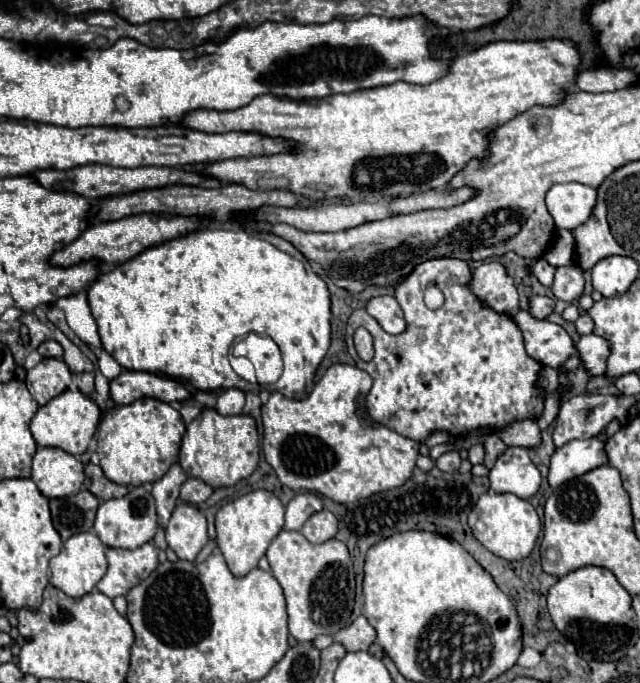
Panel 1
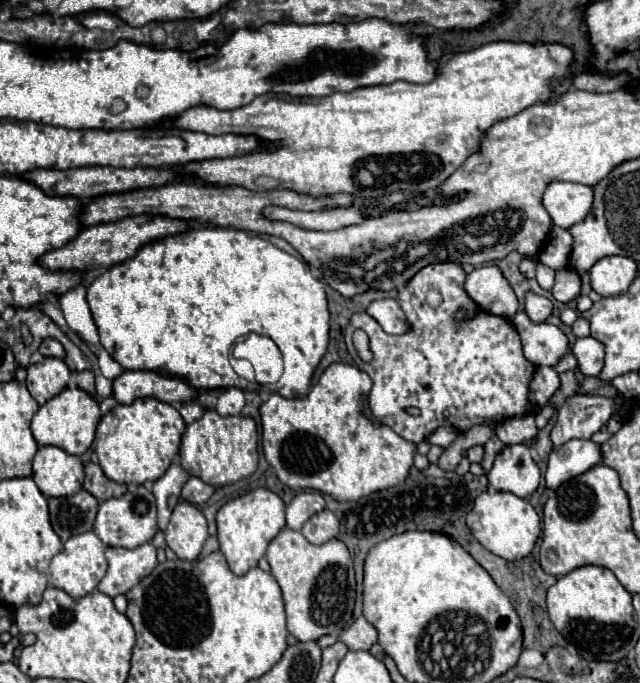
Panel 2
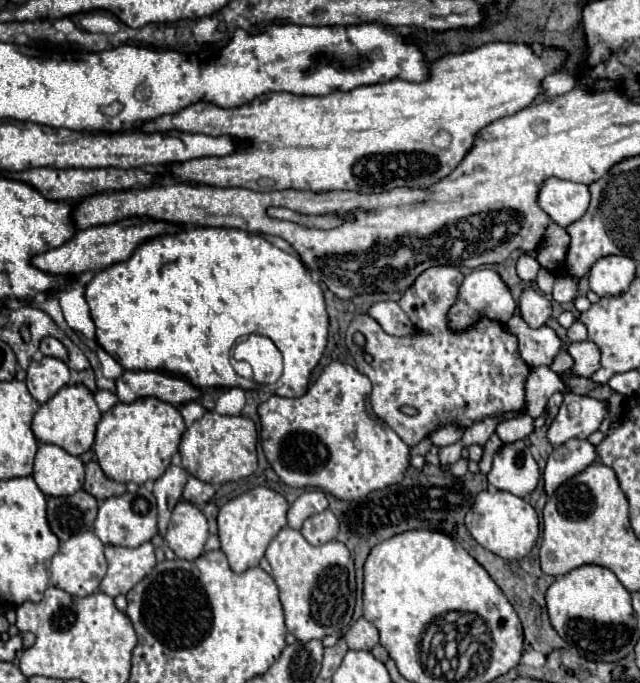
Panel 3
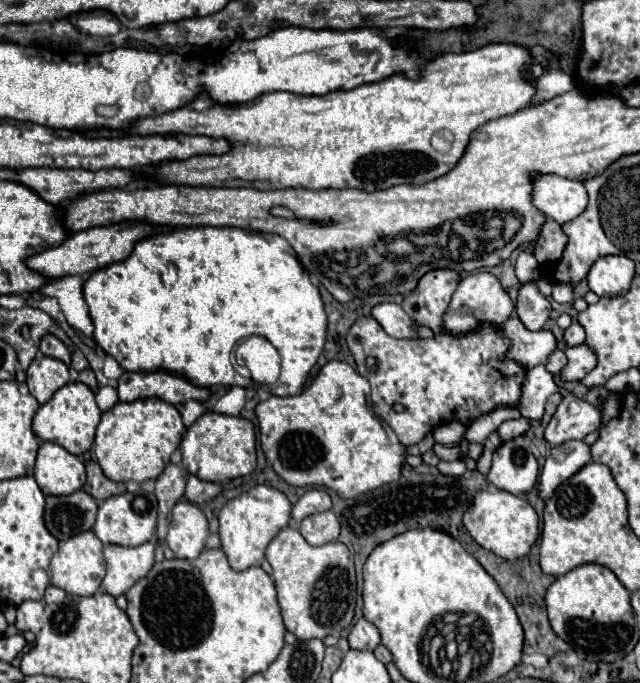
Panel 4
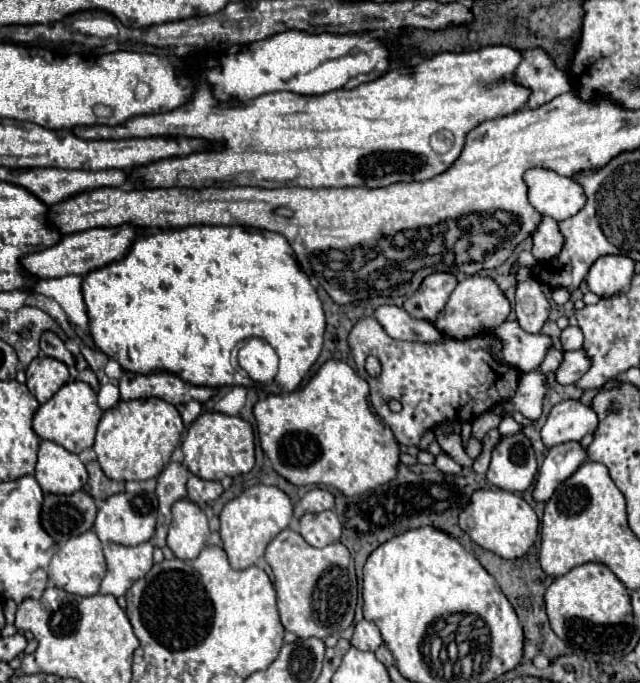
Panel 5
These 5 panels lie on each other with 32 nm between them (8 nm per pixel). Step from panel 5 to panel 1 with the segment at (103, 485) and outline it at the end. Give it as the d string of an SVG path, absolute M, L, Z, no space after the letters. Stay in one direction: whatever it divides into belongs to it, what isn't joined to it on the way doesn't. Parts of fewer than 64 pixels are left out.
M86 464L86 480L84 480L86 490L90 490L98 500L110 500L110 498L120 498L128 494L128 488L122 484L116 484L108 480L102 472L100 466L96 464Z

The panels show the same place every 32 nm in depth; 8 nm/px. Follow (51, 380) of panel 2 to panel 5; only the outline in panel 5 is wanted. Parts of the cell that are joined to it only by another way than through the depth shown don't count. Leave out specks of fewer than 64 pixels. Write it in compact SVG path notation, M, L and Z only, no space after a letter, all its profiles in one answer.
M40 356L32 360L32 364L26 368L28 376L28 388L36 396L40 404L50 400L60 386L68 382L68 368L64 362L48 356Z

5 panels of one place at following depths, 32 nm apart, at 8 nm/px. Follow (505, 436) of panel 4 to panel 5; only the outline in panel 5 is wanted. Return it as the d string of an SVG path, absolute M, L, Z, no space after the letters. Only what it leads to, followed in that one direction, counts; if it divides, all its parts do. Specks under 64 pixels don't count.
M500 406L492 408L492 412L502 418L502 420L500 420L500 426L498 426L498 430L500 430L502 436L508 436L508 434L514 434L514 432L520 432L520 430L522 430L522 426L520 426L510 414L506 414L504 410L500 410Z

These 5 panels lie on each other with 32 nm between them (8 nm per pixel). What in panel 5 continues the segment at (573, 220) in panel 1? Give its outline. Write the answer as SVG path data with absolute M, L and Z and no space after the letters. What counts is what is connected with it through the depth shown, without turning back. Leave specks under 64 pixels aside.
M530 168L524 174L524 182L528 186L530 204L540 214L552 216L554 220L576 214L586 202L586 196L576 182L546 168Z

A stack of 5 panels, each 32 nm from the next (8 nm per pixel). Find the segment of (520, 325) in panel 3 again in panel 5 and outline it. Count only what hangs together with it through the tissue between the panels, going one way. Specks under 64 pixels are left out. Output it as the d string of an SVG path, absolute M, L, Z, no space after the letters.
M504 322L490 336L500 340L500 348L494 350L496 360L512 368L518 368L520 372L530 372L538 368L548 348L552 346L548 336L528 334L518 326L518 322Z

